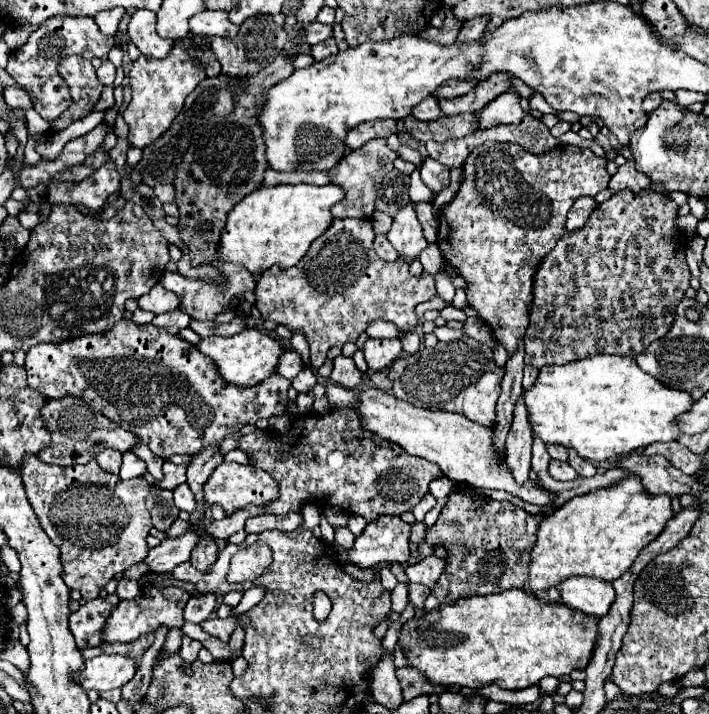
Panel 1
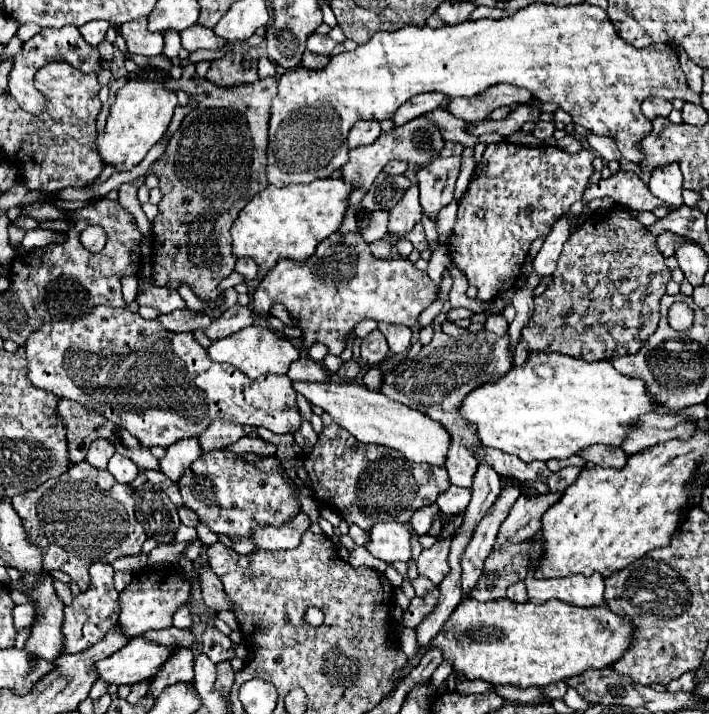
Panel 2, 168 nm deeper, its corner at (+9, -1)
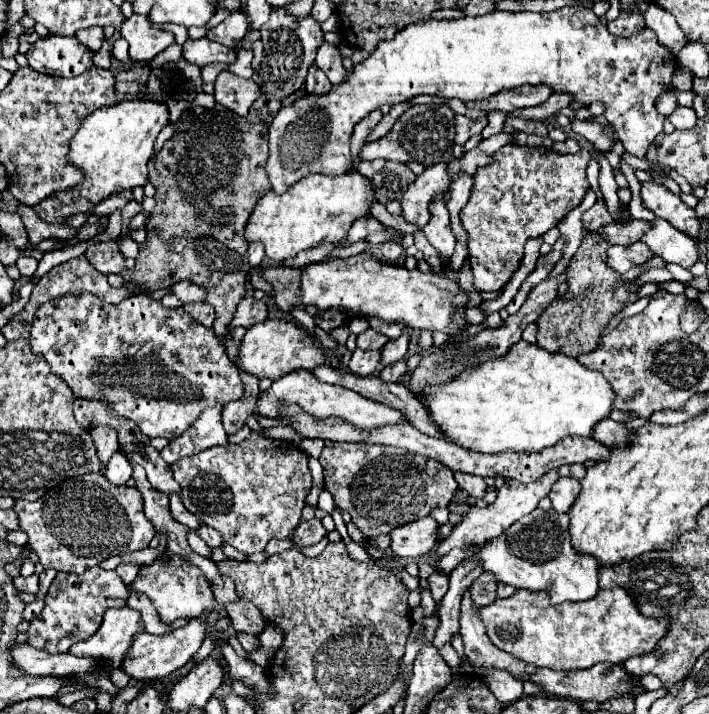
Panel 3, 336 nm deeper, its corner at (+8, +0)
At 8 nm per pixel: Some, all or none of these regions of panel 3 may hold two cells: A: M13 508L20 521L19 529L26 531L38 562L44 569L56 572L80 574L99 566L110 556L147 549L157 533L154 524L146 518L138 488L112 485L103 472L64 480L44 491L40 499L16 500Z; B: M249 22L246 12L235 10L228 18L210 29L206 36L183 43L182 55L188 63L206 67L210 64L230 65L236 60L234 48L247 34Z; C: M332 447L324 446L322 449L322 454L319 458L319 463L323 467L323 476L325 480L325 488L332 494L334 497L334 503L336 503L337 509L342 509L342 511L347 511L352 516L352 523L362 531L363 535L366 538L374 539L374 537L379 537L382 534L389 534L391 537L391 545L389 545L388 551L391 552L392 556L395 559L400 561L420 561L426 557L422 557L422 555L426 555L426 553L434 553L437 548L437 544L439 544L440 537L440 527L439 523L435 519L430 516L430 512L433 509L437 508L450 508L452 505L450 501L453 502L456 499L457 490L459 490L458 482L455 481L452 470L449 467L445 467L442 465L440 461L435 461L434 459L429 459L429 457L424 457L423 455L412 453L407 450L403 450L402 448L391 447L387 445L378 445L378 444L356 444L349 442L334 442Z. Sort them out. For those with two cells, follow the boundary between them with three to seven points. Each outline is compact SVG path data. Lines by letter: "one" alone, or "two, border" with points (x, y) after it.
A: one
B: two, border (204, 36), (219, 43), (233, 50)
C: two, border (429, 515), (414, 520), (411, 523), (402, 524), (388, 533)

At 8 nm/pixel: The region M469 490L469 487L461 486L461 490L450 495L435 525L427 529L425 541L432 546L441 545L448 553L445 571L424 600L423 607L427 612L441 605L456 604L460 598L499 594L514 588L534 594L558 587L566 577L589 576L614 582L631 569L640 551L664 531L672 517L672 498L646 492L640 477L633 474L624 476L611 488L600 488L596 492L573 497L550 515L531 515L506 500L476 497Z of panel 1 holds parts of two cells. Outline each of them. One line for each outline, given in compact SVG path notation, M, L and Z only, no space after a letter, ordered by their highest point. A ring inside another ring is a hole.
M637 475L624 476L623 480L611 488L596 489L596 492L576 496L554 509L554 513L543 515L537 531L537 541L531 554L526 591L531 594L558 587L566 577L589 576L606 582L614 582L632 563L640 551L654 541L672 517L672 498L668 495L654 495L645 491Z
M461 486L461 490L450 495L435 525L427 529L425 541L432 546L441 545L448 553L445 571L424 600L427 612L441 605L456 604L460 598L499 594L514 588L526 590L531 554L543 514L531 515L506 500L476 497L469 490Z

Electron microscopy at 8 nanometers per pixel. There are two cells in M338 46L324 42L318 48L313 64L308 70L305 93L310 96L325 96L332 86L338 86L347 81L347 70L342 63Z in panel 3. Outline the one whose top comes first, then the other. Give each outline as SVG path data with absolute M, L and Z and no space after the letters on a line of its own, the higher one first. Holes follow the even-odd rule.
M324 42L318 48L315 58L315 65L324 72L325 77L328 77L332 86L338 86L347 81L347 70L342 63L338 46Z
M313 64L308 70L306 84L305 84L305 93L310 94L310 96L325 96L332 89L332 84L328 77L325 77L324 72Z

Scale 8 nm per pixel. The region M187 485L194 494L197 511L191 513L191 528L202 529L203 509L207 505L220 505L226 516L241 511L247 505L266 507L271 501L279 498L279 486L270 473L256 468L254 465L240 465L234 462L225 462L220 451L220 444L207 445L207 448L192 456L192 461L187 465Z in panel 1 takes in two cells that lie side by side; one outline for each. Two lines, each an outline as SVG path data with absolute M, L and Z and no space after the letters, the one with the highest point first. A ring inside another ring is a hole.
M220 444L207 445L207 448L192 456L192 461L187 465L187 485L194 494L197 503L197 511L191 513L191 528L202 529L203 509L207 506L204 501L203 486L213 473L216 466L225 462L224 455L220 451Z
M222 462L216 466L213 473L203 486L205 504L220 505L226 516L241 511L247 505L266 507L271 501L279 498L279 486L270 473L256 468L254 465L240 465L234 462Z

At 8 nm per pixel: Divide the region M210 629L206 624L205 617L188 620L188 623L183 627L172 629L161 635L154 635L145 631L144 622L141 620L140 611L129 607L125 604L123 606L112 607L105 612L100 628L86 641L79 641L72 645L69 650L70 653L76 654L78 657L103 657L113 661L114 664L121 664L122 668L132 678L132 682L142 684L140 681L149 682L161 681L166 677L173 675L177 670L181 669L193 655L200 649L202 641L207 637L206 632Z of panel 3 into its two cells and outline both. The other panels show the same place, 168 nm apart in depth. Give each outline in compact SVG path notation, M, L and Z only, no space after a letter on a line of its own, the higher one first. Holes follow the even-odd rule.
M123 606L112 607L105 612L100 628L86 641L72 645L70 653L78 657L103 657L121 664L137 633L145 630L140 611Z
M205 617L188 620L183 627L172 629L161 635L154 635L144 630L137 633L131 648L123 657L122 668L132 678L132 682L142 684L140 681L149 682L161 681L173 675L181 669L193 655L200 649L202 641L207 637L206 632L210 629L206 624Z

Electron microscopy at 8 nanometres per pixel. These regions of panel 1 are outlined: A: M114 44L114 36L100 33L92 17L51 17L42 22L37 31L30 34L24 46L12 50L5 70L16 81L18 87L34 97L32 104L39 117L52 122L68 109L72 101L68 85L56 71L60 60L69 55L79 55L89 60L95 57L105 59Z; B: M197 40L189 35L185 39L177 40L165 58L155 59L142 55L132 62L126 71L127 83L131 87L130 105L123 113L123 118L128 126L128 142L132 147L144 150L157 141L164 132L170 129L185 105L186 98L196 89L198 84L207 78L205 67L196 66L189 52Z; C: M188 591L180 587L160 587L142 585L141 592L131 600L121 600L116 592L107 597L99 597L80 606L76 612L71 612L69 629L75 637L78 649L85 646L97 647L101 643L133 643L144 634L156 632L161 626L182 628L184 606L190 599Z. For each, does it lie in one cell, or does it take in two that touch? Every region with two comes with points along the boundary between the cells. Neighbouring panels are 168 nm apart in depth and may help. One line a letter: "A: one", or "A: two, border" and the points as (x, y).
A: one
B: one
C: two, border (121, 600), (104, 621), (102, 633), (105, 641)

